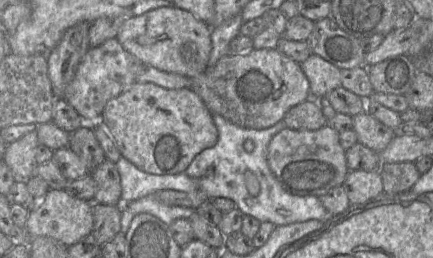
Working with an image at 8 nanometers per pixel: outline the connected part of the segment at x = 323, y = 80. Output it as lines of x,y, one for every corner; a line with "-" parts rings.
311,55
300,64
310,86
310,97
327,96
341,86
341,70
317,55

